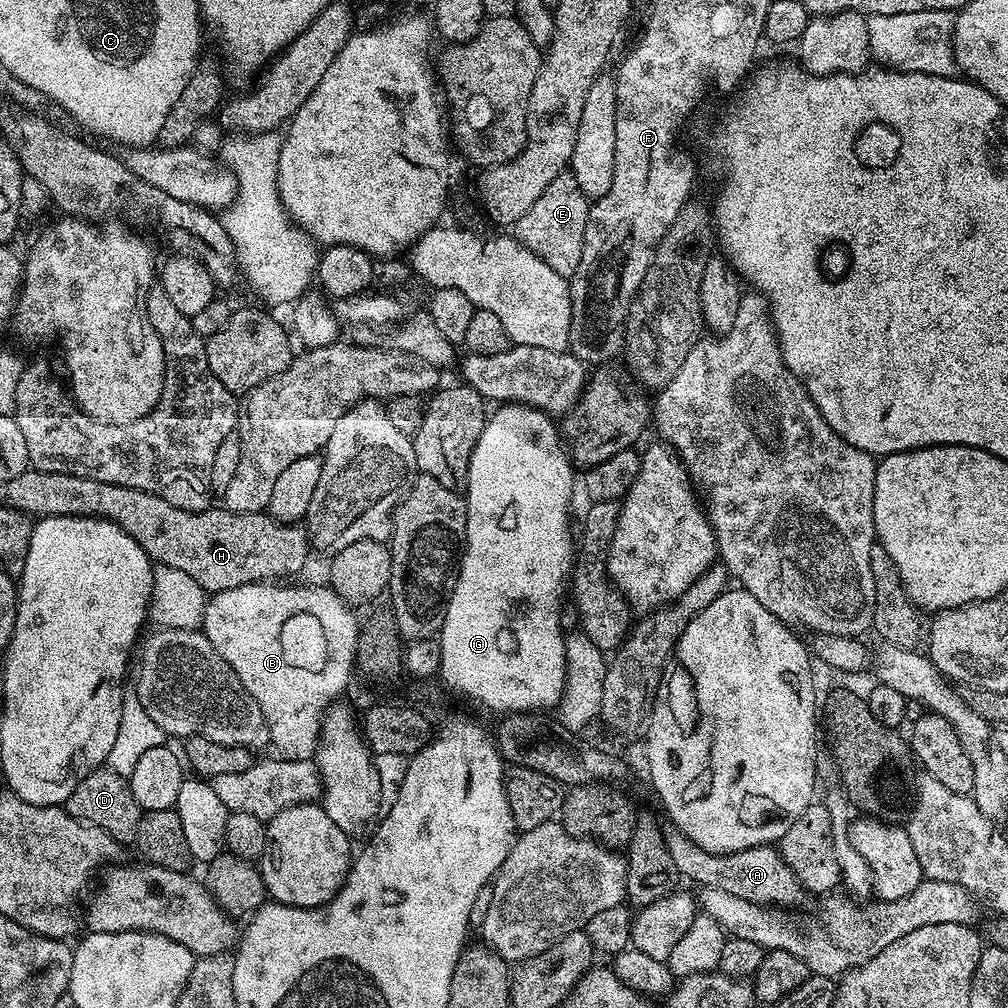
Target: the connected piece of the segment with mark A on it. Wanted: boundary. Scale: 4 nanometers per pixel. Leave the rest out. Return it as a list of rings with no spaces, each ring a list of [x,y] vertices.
[[[671,822],[664,823],[660,828],[663,836],[665,848],[674,861],[677,873],[696,882],[699,887],[713,887],[725,890],[726,893],[734,895],[736,898],[743,898],[746,901],[761,904],[767,900],[770,905],[770,896],[778,896],[778,878],[780,878],[780,862],[783,860],[779,851],[773,845],[760,845],[750,847],[744,851],[728,852],[726,855],[716,855],[713,852],[702,850],[697,844],[692,843],[686,834],[682,834],[679,827]]]

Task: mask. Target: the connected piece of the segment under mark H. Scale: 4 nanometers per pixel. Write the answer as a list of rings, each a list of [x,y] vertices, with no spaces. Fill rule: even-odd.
[[[33,467],[18,474],[18,478],[3,481],[2,488],[7,503],[33,518],[99,516],[114,521],[146,550],[153,562],[190,574],[205,594],[234,590],[234,586],[287,581],[287,576],[296,576],[303,570],[310,553],[304,526],[275,520],[267,511],[229,512],[223,506],[209,506],[203,512],[187,512],[146,490],[94,482],[94,478],[78,478],[74,474],[39,472]]]

